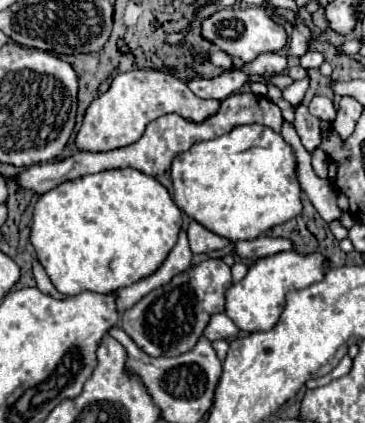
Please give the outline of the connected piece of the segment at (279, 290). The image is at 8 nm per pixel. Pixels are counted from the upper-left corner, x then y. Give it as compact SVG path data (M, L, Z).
M287 251L287 253L277 253L271 257L257 259L249 267L247 275L225 291L225 313L229 319L235 321L239 331L245 331L245 333L267 331L279 319L279 313L283 311L285 295L289 291L305 289L321 281L325 267L327 267L327 261L321 253L301 255L297 251Z

